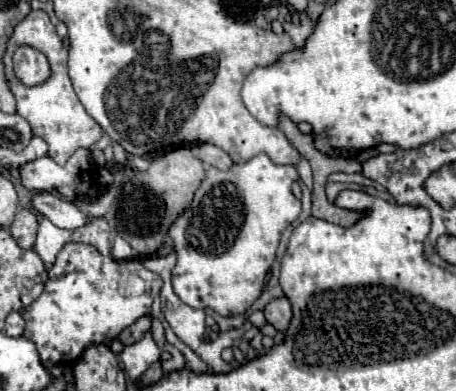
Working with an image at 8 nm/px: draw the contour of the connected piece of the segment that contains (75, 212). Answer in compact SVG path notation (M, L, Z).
M37 192L31 196L31 206L49 218L55 226L75 230L89 222L89 214L77 208L73 202L63 200L63 196L55 196L49 192Z

